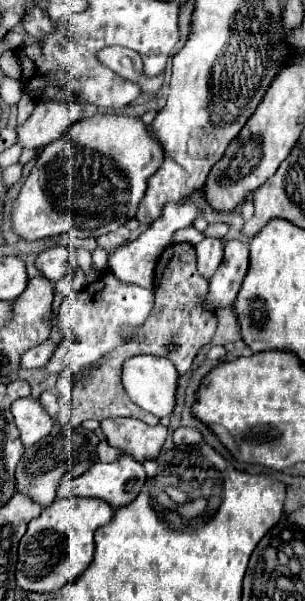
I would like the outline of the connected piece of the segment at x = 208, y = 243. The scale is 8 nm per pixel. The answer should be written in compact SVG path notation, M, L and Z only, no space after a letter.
M203 238L195 244L197 268L205 278L211 278L223 260L223 242L217 238Z

